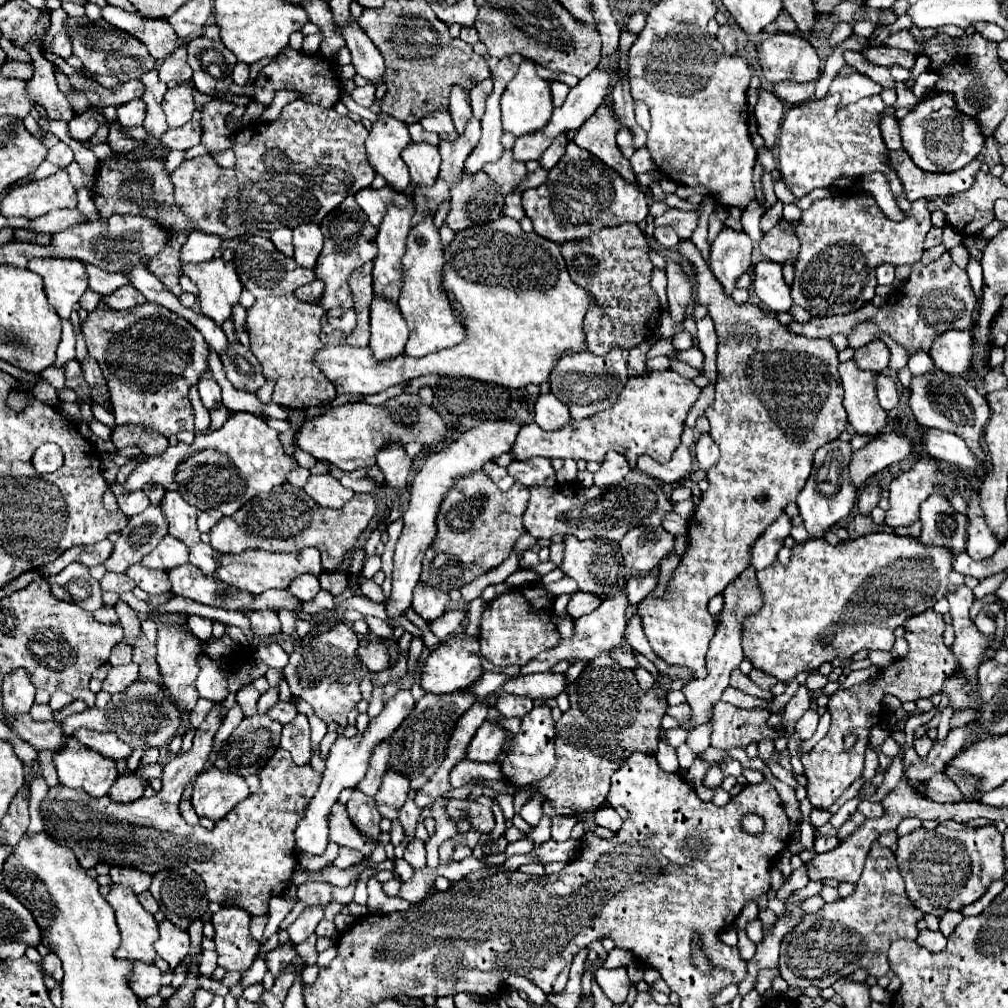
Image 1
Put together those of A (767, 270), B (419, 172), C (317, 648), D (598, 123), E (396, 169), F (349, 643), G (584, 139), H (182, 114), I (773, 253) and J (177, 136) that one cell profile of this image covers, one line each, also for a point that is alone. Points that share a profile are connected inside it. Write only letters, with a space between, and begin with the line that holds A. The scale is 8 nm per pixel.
A
B
C F
D G
E
H
I
J

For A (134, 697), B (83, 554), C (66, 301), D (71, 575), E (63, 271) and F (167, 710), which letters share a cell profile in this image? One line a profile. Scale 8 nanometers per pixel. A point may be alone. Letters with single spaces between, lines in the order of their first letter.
A F
B
C E
D

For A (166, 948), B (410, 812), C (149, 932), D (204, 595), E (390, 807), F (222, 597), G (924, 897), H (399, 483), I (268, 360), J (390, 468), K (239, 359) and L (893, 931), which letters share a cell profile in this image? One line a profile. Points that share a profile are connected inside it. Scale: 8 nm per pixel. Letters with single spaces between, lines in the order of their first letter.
A
B
C
D F
E
G
H J
I
K
L

